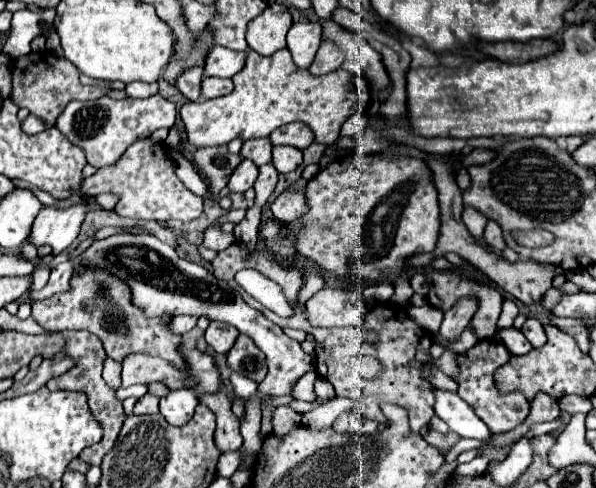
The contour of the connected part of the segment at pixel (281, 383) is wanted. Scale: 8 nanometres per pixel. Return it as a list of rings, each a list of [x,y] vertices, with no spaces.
[[[128,233],[112,235],[108,239],[94,241],[86,251],[72,257],[68,263],[62,263],[52,269],[48,285],[42,291],[32,291],[32,301],[48,299],[56,293],[70,291],[72,277],[76,267],[82,269],[102,269],[110,275],[118,277],[122,283],[128,285],[132,295],[132,305],[142,307],[144,315],[148,317],[164,317],[164,315],[204,315],[210,321],[222,321],[234,325],[242,335],[248,335],[256,347],[266,355],[268,375],[260,383],[262,395],[290,395],[294,383],[306,373],[314,369],[312,355],[304,353],[298,341],[292,341],[284,335],[284,331],[266,319],[260,311],[248,307],[238,291],[234,291],[228,283],[218,281],[212,273],[208,273],[202,265],[190,263],[178,253],[162,243],[160,239],[148,237],[134,237]]]

